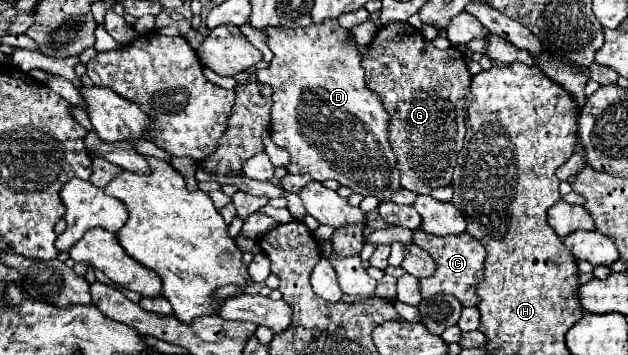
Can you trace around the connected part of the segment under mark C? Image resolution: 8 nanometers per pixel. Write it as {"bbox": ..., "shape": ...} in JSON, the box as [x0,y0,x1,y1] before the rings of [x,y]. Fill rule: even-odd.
{"bbox":[413,229,487,307],"shape":[[[417,229],[413,233],[413,243],[419,245],[421,249],[425,249],[433,261],[437,263],[437,269],[431,277],[421,279],[421,295],[423,299],[435,297],[439,293],[445,295],[453,295],[461,301],[463,307],[475,307],[479,303],[479,295],[477,295],[477,285],[483,281],[483,271],[485,271],[485,257],[487,251],[483,249],[483,245],[471,237],[469,233],[459,233],[459,235],[445,235],[445,237],[435,237],[423,229]]]}

